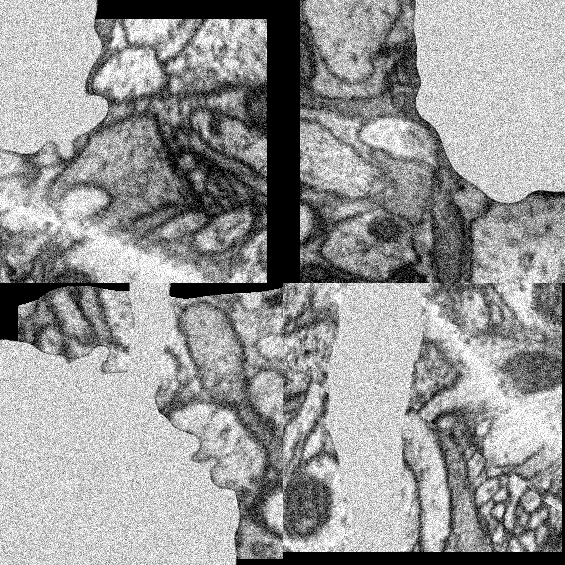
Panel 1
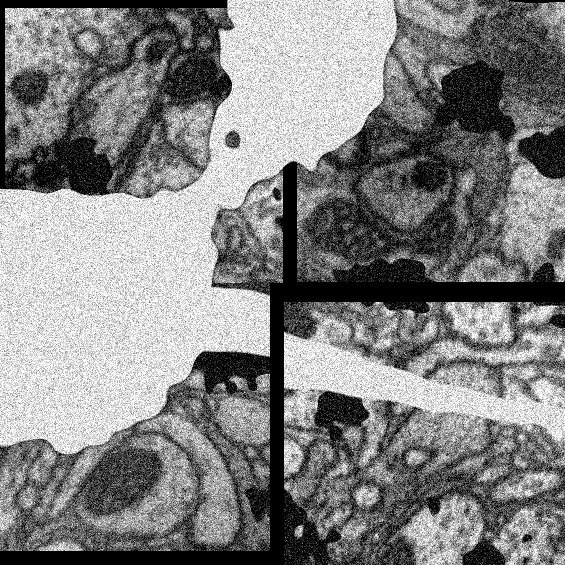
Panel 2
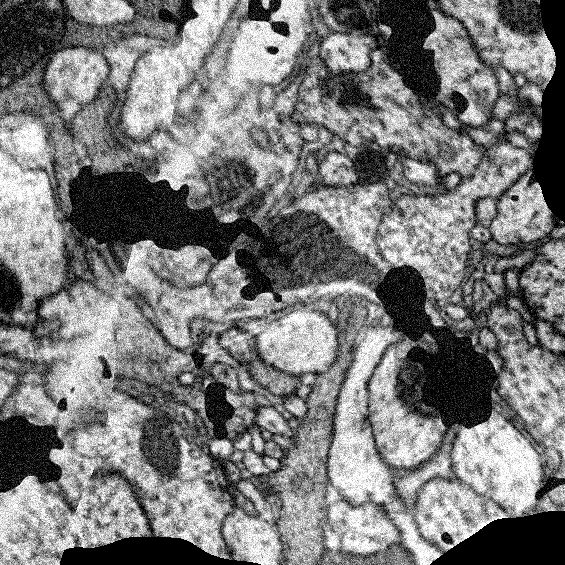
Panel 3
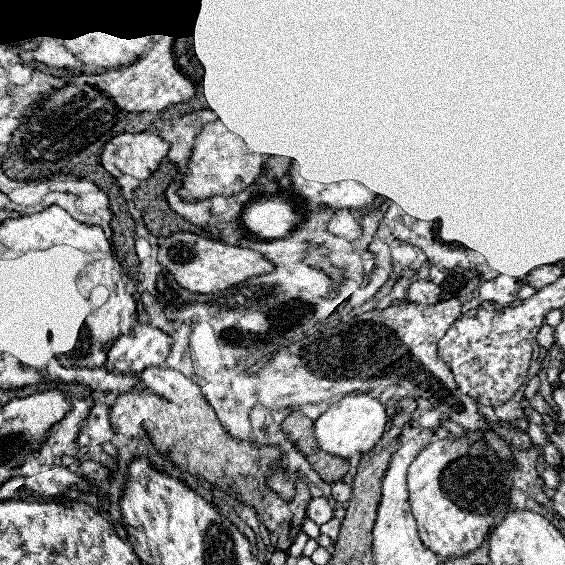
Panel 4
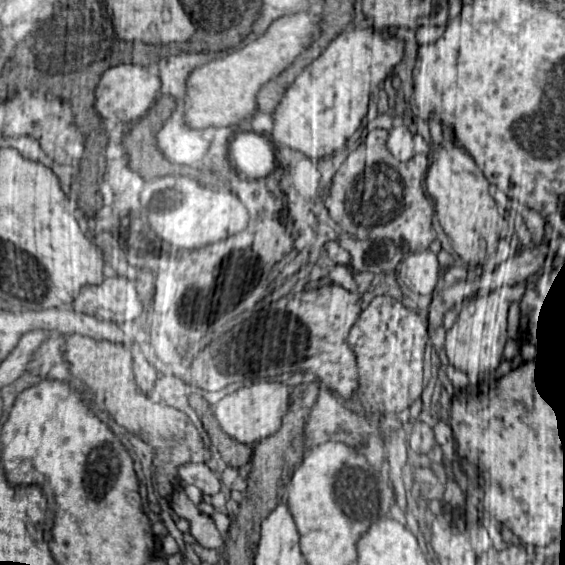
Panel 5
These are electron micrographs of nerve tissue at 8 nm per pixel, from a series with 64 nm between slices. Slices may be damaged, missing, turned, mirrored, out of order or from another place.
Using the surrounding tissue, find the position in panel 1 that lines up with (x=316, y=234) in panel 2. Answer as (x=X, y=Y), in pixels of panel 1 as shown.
(x=549, y=304)

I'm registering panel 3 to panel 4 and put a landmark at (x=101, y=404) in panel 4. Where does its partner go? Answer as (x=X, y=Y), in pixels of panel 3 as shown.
(x=37, y=368)

